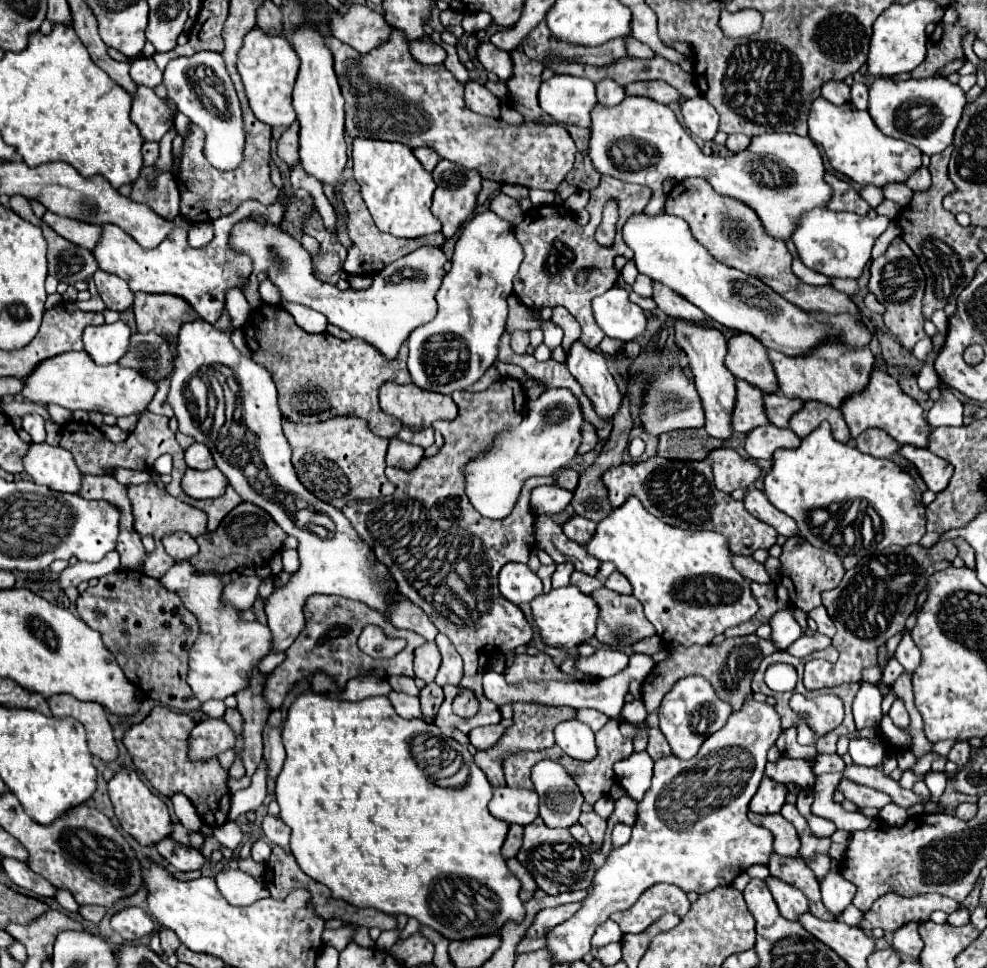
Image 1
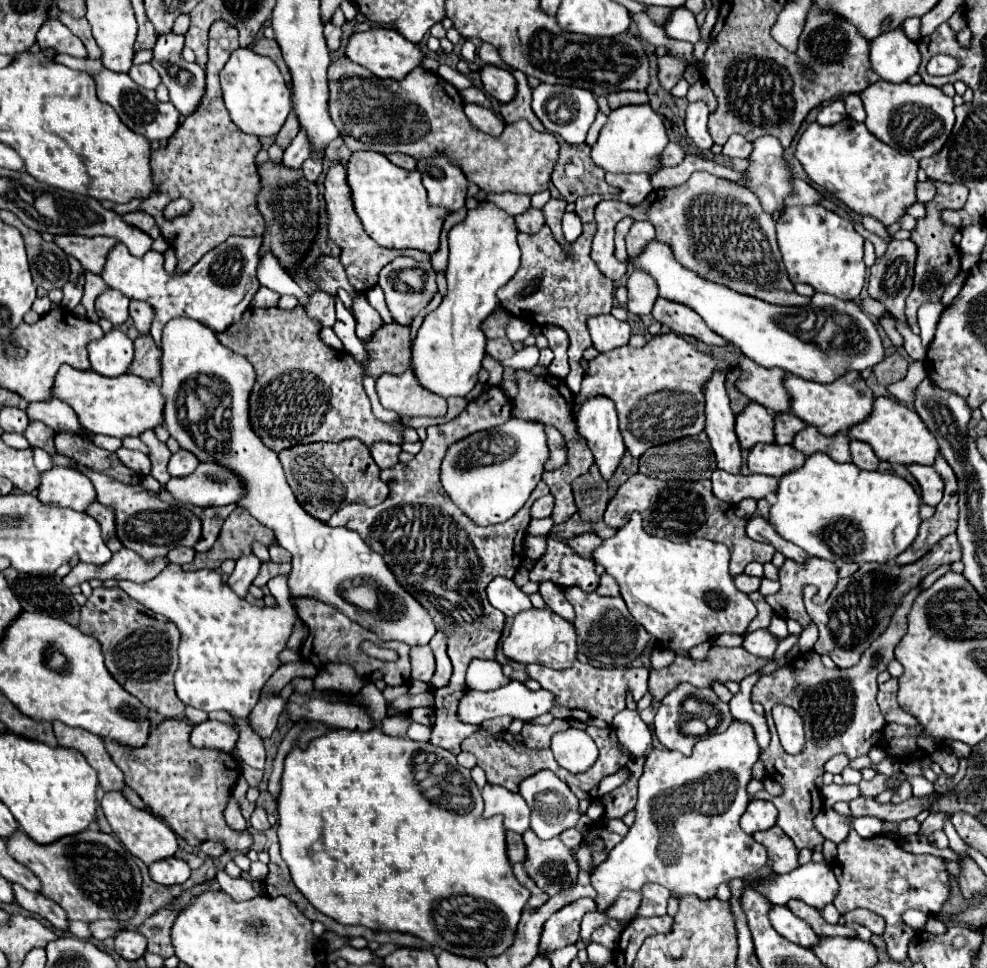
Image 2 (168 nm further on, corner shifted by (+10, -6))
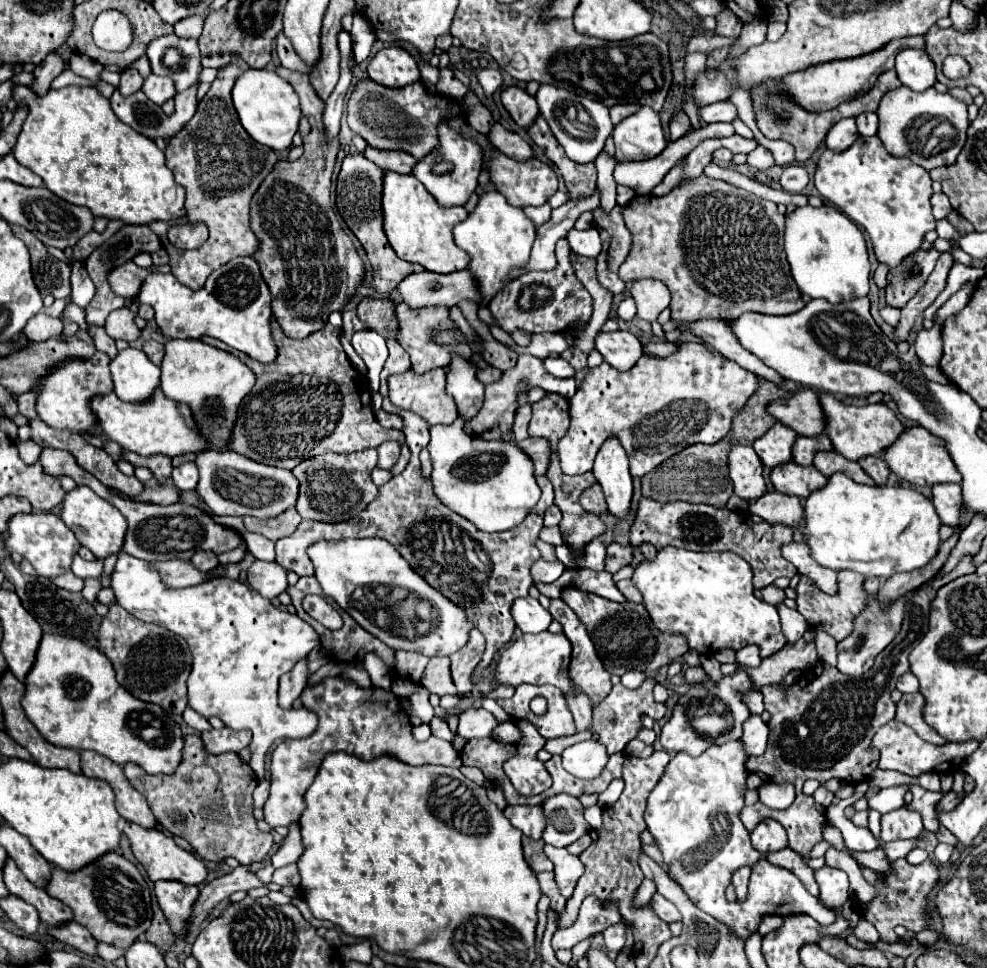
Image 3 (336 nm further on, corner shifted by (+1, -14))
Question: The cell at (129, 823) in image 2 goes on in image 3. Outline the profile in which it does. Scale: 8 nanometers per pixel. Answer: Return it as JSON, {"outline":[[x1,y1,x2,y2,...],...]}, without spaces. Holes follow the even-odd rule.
{"outline":[[125,822,123,828,125,836,131,842,131,850,133,856,143,864,143,868,147,870,147,876,155,882,155,880,179,880,183,884,201,884,207,876,207,868,203,864,201,858,197,858,195,854,183,850,181,846,175,844,175,840,167,834,163,834,157,828,143,828,139,824,133,822]]}

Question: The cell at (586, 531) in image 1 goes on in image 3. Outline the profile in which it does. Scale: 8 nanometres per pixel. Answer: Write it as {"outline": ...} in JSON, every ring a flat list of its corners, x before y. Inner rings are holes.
{"outline":[[609,544,607,546,607,556,605,556,605,570,615,574,621,566,631,562,631,550,627,546,619,546,619,544]]}

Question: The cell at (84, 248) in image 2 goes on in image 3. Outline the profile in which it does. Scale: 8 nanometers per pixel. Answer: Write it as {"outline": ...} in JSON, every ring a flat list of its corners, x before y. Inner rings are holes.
{"outline":[[127,260,125,264,113,268,109,274,107,274,107,282,111,286,111,290,117,294,117,296,137,296,139,292,139,286,141,286,141,280,153,272,153,270,159,270,159,272,169,273,171,272,171,267,166,264,162,266,151,266,149,270,145,268,139,268,133,260]]}

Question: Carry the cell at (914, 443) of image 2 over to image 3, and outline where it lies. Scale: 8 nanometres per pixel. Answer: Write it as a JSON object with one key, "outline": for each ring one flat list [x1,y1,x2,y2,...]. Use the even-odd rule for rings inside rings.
{"outline":[[923,426,905,428,899,434,899,438,891,446,887,446,883,450,881,458,887,462,891,472,895,472,901,480,907,480,911,484,919,484,919,486,927,484,927,486,931,486,931,484,939,484,939,482,959,482,961,480,961,474,957,472,951,456,943,448,943,442,939,438,935,438]]}

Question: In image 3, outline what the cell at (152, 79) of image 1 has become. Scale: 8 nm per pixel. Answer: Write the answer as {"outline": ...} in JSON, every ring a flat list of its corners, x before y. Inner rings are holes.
{"outline":[[151,74,145,78,143,82,143,88,141,88,149,100,153,100,155,104,163,104,165,100,173,98,175,96,175,84,169,76,157,76,157,74]]}

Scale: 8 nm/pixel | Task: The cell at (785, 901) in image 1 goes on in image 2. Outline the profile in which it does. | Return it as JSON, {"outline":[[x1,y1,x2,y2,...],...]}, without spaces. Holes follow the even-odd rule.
{"outline":[[774,906,770,910,770,920,774,930,786,940,800,944,802,948,808,950,812,950,818,944,818,936,814,934,814,930,804,920,794,916,786,906]]}

